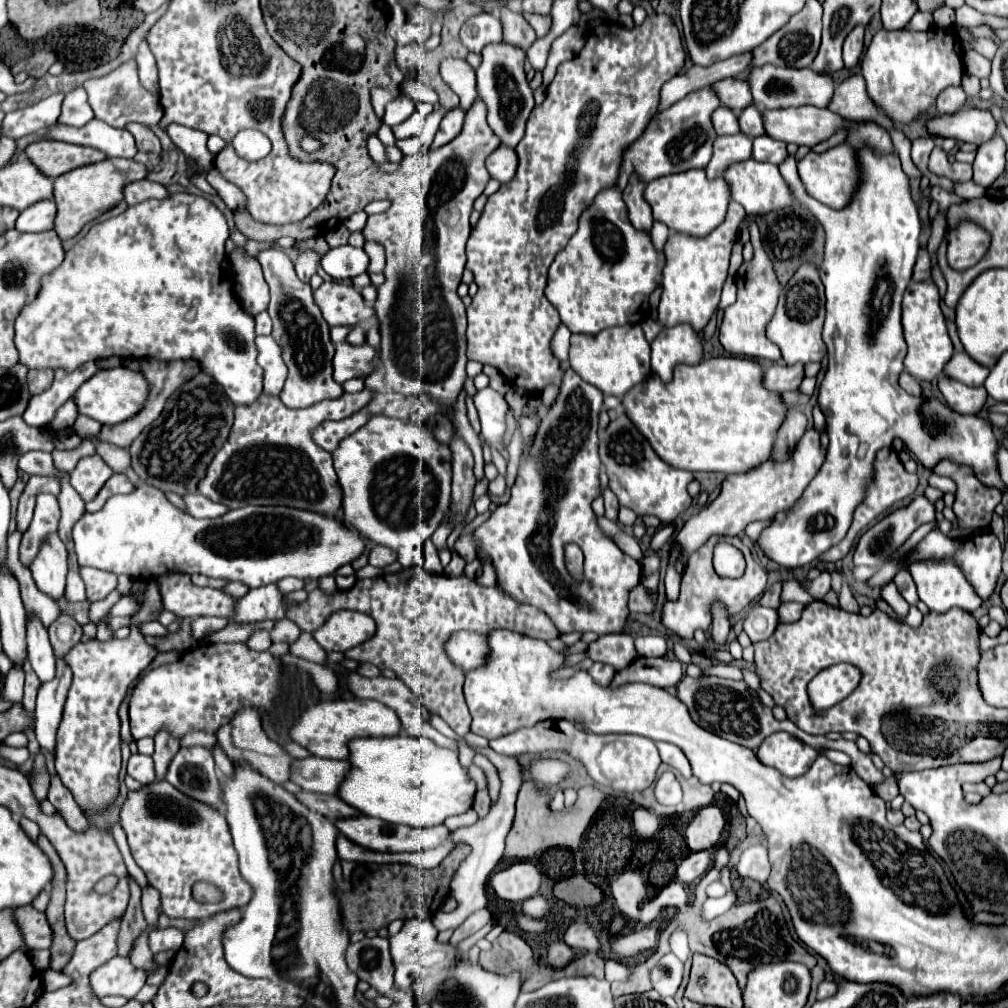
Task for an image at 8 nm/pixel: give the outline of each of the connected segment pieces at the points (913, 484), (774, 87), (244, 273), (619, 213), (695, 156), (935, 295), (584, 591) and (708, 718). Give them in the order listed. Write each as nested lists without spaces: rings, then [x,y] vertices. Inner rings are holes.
[[[886,447],[882,449],[878,455],[876,455],[876,481],[868,487],[866,491],[866,499],[864,503],[860,503],[860,507],[856,509],[854,513],[854,521],[846,533],[846,537],[832,549],[828,549],[824,555],[820,555],[820,561],[840,561],[842,557],[846,557],[846,553],[852,549],[852,543],[854,543],[854,537],[858,535],[858,531],[862,527],[866,527],[872,519],[876,519],[880,513],[884,513],[886,509],[890,509],[896,501],[902,501],[906,497],[910,497],[918,487],[918,475],[916,473],[908,473],[904,469],[904,465],[900,463],[898,459],[898,453],[892,449],[892,447]]]
[[[754,67],[748,77],[752,97],[756,105],[762,105],[764,109],[786,109],[786,107],[802,107],[802,105],[814,105],[826,109],[834,95],[834,79],[822,73],[806,69],[786,69],[786,67]]]
[[[236,249],[230,255],[230,265],[232,265],[236,281],[242,285],[240,301],[242,301],[244,311],[252,317],[266,311],[268,303],[270,303],[270,293],[268,293],[268,285],[262,277],[258,259],[246,255],[242,249]]]
[[[612,187],[582,213],[572,241],[550,265],[546,297],[572,333],[596,335],[606,327],[638,323],[648,315],[650,293],[662,283],[664,251],[656,251],[652,237],[628,221],[622,191]]]
[[[708,85],[688,93],[676,105],[668,107],[666,113],[656,115],[650,121],[650,127],[644,131],[644,135],[638,137],[634,145],[628,147],[628,153],[624,155],[624,165],[620,169],[618,187],[623,191],[632,173],[638,173],[640,179],[648,183],[664,175],[682,173],[694,167],[706,167],[708,161],[712,159],[712,141],[718,137],[712,125],[712,113],[718,107],[720,107],[720,97],[716,95],[714,87]]]
[[[934,281],[910,283],[904,301],[902,301],[902,327],[908,343],[908,355],[904,359],[904,367],[920,381],[932,381],[942,375],[944,365],[952,357],[952,341],[948,339],[948,327],[940,309],[940,293]]]
[[[566,371],[564,373],[566,381],[562,381],[562,387],[560,387],[560,395],[556,399],[556,403],[544,413],[542,417],[542,423],[538,427],[538,435],[532,443],[532,449],[530,453],[524,455],[522,463],[520,463],[520,469],[518,469],[518,477],[516,477],[516,483],[512,485],[510,489],[510,501],[506,505],[498,505],[496,511],[492,511],[490,519],[484,521],[476,531],[474,531],[474,541],[476,541],[476,549],[478,549],[478,559],[480,563],[484,565],[486,561],[492,563],[494,571],[496,571],[496,585],[498,589],[502,589],[502,593],[506,593],[508,597],[512,597],[514,601],[518,603],[526,603],[526,605],[534,605],[538,609],[542,609],[550,619],[552,623],[556,625],[556,629],[560,633],[572,633],[572,631],[578,631],[578,633],[586,633],[586,631],[594,631],[598,635],[608,635],[608,633],[624,633],[626,629],[626,619],[628,619],[628,607],[626,607],[626,601],[628,601],[628,589],[632,589],[634,585],[640,583],[640,563],[632,557],[628,557],[626,553],[622,553],[616,543],[612,539],[608,539],[600,529],[598,529],[598,523],[596,523],[596,517],[594,517],[594,511],[590,507],[590,503],[600,495],[600,487],[598,487],[598,471],[600,471],[600,457],[598,457],[598,413],[600,413],[600,407],[603,405],[603,394],[599,389],[594,389],[594,385],[588,385],[582,381],[580,375],[576,375],[576,371]],[[568,543],[576,543],[582,553],[584,553],[584,579],[582,581],[576,581],[568,569],[566,569],[566,563],[564,563],[564,545]]]
[[[686,675],[678,683],[676,689],[678,689],[678,693],[676,693],[678,699],[684,701],[694,723],[698,723],[700,727],[704,727],[704,729],[708,729],[708,731],[732,741],[732,743],[740,743],[748,749],[758,749],[760,743],[764,741],[764,737],[772,735],[776,731],[788,731],[790,735],[812,745],[814,749],[818,749],[818,747],[830,749],[830,741],[826,737],[808,735],[806,731],[798,729],[790,719],[778,721],[772,715],[772,709],[762,705],[758,693],[752,691],[744,681],[730,681],[730,679],[720,679],[720,677],[714,677],[714,675],[702,675],[698,679],[692,679],[692,677]]]

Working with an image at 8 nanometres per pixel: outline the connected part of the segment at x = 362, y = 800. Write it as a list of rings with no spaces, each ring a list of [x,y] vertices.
[[[396,735],[396,737],[364,737],[364,739],[352,739],[350,745],[350,773],[344,779],[344,785],[340,787],[340,797],[348,801],[348,805],[360,809],[364,815],[378,817],[388,823],[400,823],[410,827],[434,827],[444,823],[444,819],[452,815],[462,815],[468,809],[472,809],[474,795],[476,795],[476,783],[470,777],[468,769],[460,765],[458,753],[446,747],[438,747],[430,739],[422,737],[410,737],[410,735]]]

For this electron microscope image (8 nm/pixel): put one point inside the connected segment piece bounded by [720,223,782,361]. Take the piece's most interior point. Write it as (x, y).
(743, 331)

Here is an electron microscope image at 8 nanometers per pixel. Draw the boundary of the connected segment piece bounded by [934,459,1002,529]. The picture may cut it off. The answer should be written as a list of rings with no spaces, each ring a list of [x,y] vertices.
[[[940,461],[934,471],[938,475],[948,475],[956,481],[956,501],[954,501],[954,513],[958,515],[960,527],[966,529],[980,529],[988,527],[994,507],[1000,503],[1002,493],[990,485],[984,485],[974,475],[974,469],[968,465],[958,465],[954,461]]]

